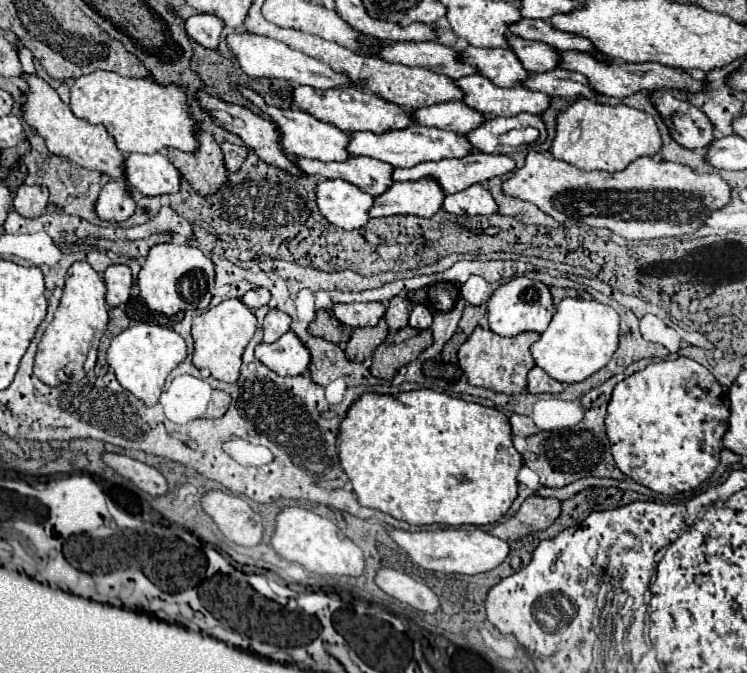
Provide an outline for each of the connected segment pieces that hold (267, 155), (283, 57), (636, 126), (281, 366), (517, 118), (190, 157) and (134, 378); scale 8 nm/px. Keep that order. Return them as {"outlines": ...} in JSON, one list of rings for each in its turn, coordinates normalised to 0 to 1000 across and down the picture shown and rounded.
{"outlines":[[[[264,135],[261,144],[264,144],[266,156],[277,165],[280,165],[280,159],[304,165],[315,180],[309,180],[309,183],[299,183],[293,177],[285,177],[285,180],[293,189],[304,192],[307,198],[315,198],[317,204],[323,204],[325,212],[341,230],[347,230],[352,239],[357,239],[360,245],[368,245],[373,251],[384,251],[387,257],[400,257],[400,251],[395,251],[395,245],[390,245],[390,236],[379,227],[379,221],[373,221],[373,198],[363,180],[336,168],[331,159],[307,156],[274,135]]],[[[307,49],[301,58],[309,82],[320,91],[323,103],[333,114],[360,114],[360,117],[382,117],[390,126],[416,126],[422,132],[446,132],[446,129],[467,129],[470,120],[459,108],[448,108],[440,97],[432,97],[432,91],[411,85],[408,79],[400,79],[376,61],[336,52],[336,49]]],[[[772,144],[756,165],[743,174],[743,195],[746,198],[735,227],[743,236],[783,254],[834,254],[853,233],[880,230],[885,215],[882,192],[871,171],[834,153],[807,156],[786,144]]],[[[390,492],[368,510],[349,510],[341,519],[341,530],[371,557],[403,557],[416,533],[408,513]]],[[[695,168],[695,171],[687,171],[687,174],[652,174],[641,189],[622,198],[622,204],[631,212],[633,224],[684,227],[684,218],[668,215],[665,204],[679,198],[681,192],[703,192],[703,189],[716,189],[722,195],[724,210],[732,204],[727,180],[719,171],[711,171],[711,168]]],[[[266,189],[261,192],[261,204],[266,218],[258,227],[226,218],[224,233],[266,290],[288,287],[293,275],[304,272],[304,251],[299,245],[296,218],[282,198]]],[[[181,480],[149,504],[143,539],[154,551],[165,578],[175,581],[194,602],[207,602],[218,581],[224,557],[250,530],[250,513],[240,495],[207,480]]]]}

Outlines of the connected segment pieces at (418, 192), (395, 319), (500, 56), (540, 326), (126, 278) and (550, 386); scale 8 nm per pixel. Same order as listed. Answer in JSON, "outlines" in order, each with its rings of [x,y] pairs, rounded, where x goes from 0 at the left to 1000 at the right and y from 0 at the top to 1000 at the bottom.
{"outlines":[[[[574,263],[561,269],[526,272],[513,290],[502,293],[499,308],[491,314],[494,322],[515,319],[561,319],[580,322],[593,305],[593,281]]],[[[526,441],[521,447],[521,456],[518,456],[515,471],[513,471],[518,486],[521,486],[521,492],[534,492],[534,489],[545,486],[545,474],[548,474],[550,459],[553,459],[550,447],[537,444],[537,441]]],[[[625,67],[612,76],[614,91],[639,100],[639,108],[652,114],[665,129],[687,129],[708,114],[708,108],[695,97],[695,88],[681,73],[639,73]]],[[[695,409],[681,421],[671,423],[668,429],[663,429],[657,444],[652,447],[652,465],[655,465],[657,492],[671,501],[689,501],[703,492],[727,495],[740,471],[740,444],[732,423]]],[[[149,394],[138,406],[138,418],[143,423],[141,447],[146,456],[159,456],[170,450],[175,432],[175,400],[167,394]]],[[[714,545],[711,551],[708,551],[708,572],[705,572],[705,578],[708,578],[708,584],[751,584],[754,581],[754,569],[748,569],[748,566],[743,566],[743,563],[738,563],[727,548],[722,548],[722,545]]]]}

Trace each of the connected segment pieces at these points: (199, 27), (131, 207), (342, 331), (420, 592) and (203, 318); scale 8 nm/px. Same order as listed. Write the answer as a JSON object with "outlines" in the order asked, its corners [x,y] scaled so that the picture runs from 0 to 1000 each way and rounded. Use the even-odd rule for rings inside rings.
{"outlines":[[[[258,22],[248,28],[250,52],[277,73],[288,73],[293,64],[293,52],[299,43],[299,31],[282,22]]],[[[165,266],[149,269],[138,278],[130,302],[127,302],[127,316],[138,328],[167,328],[178,319],[181,314],[181,299],[170,287],[170,275]]],[[[427,459],[422,477],[414,483],[414,495],[419,501],[430,501],[430,504],[435,504],[440,510],[454,513],[454,510],[459,510],[459,507],[465,507],[470,501],[473,489],[454,480],[448,474],[448,468],[443,465],[443,459]]],[[[507,845],[502,866],[523,887],[529,887],[537,896],[550,899],[558,908],[566,911],[582,911],[588,905],[585,884],[566,866],[556,863],[553,857],[529,848],[529,845]]],[[[301,444],[293,453],[264,468],[258,477],[258,492],[256,492],[261,507],[258,542],[264,548],[280,548],[280,554],[293,566],[315,569],[320,563],[323,527],[341,495],[341,486],[344,486],[341,468],[320,444]]]]}

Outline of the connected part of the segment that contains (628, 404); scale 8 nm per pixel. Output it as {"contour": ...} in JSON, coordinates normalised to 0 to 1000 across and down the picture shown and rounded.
{"contour":[[[906,530],[866,542],[861,551],[837,560],[821,581],[810,620],[813,649],[818,655],[818,673],[826,694],[847,715],[888,736],[904,736],[928,730],[944,712],[949,712],[963,691],[963,673],[968,667],[968,646],[976,634],[976,599],[971,599],[968,575],[960,563],[928,533]]]}

